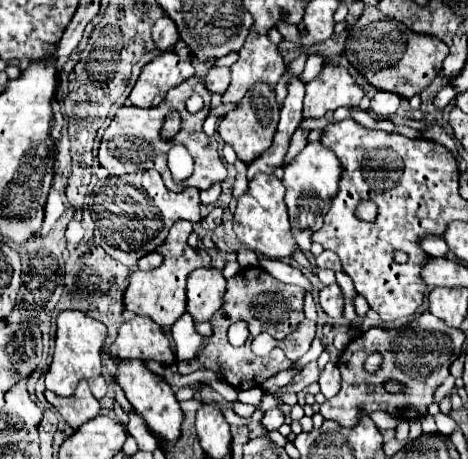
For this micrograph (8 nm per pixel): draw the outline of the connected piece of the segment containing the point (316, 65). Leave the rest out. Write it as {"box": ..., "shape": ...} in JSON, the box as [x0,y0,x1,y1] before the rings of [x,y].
{"box":[299,56,325,84],"shape":[[[309,56],[309,58],[307,58],[307,62],[305,62],[303,72],[299,74],[299,80],[301,80],[303,84],[311,82],[311,80],[321,72],[323,62],[325,62],[325,58],[321,58],[321,56]]]}

